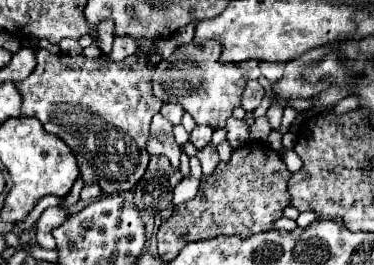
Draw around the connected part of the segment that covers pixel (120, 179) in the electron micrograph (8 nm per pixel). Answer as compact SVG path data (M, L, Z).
M37 48L35 55L35 69L29 78L17 84L23 94L23 116L39 118L49 134L59 136L73 150L85 186L97 182L101 186L101 192L109 196L131 190L141 180L149 164L149 152L145 148L151 136L149 124L163 104L151 94L150 66L158 64L163 58L158 54L142 58L129 56L117 63L105 58L87 58L83 54L75 57L63 53L52 54L42 48Z

